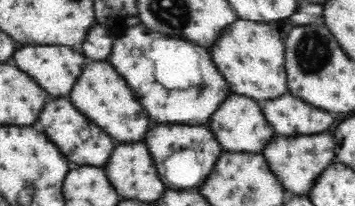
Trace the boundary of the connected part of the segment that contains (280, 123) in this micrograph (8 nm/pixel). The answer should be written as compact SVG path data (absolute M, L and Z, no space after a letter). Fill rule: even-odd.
M292 94L266 102L266 118L274 126L276 134L298 136L298 134L320 134L332 128L334 116L320 110Z

